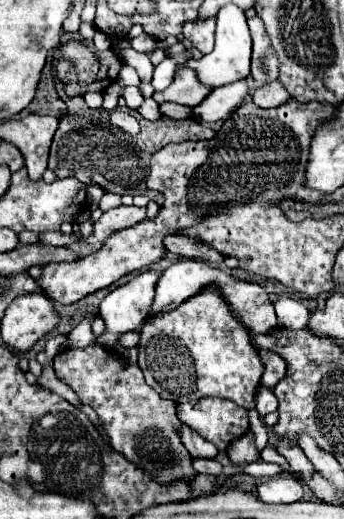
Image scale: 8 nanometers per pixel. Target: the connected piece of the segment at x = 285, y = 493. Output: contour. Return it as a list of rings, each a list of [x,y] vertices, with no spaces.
[[[270,477],[258,483],[258,497],[264,503],[296,503],[302,495],[302,483],[294,477]]]

